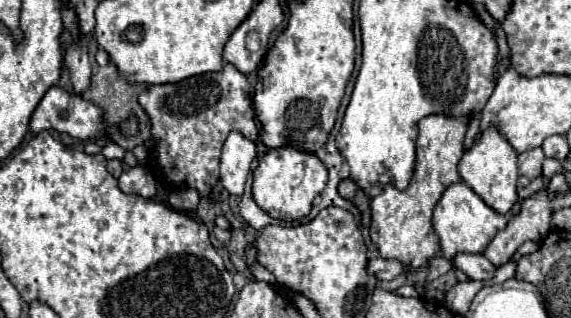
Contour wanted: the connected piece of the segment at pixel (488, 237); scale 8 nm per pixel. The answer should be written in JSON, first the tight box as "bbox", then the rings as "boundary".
{"bbox":[432,181,520,261],"boundary":[[[464,181],[450,185],[440,197],[438,205],[434,207],[434,217],[432,217],[432,227],[440,239],[442,255],[448,261],[452,261],[458,253],[484,253],[488,243],[494,239],[494,235],[506,227],[508,219],[514,213],[518,213],[518,209],[520,209],[520,203],[516,203],[510,213],[498,215]]]}

